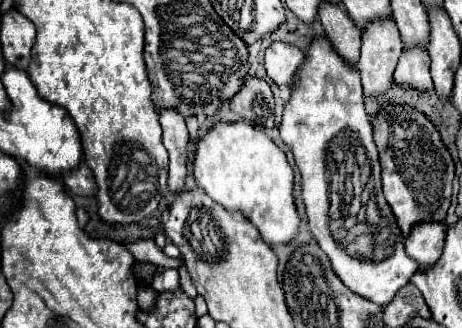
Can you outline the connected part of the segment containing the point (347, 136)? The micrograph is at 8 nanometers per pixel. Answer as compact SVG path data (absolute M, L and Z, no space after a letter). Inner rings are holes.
M327 39L313 41L305 65L297 73L297 83L291 89L291 101L283 111L283 121L279 125L281 139L291 147L295 163L301 171L303 201L307 207L309 229L317 239L319 247L327 253L333 271L353 293L371 299L373 303L387 305L397 295L397 291L411 281L419 271L419 265L405 253L403 235L397 227L397 219L391 207L385 203L381 191L381 165L377 147L373 141L373 129L369 117L363 109L363 93L359 71L349 67L329 45ZM333 157L345 159L345 171L335 169ZM361 175L367 175L367 183L361 183Z

